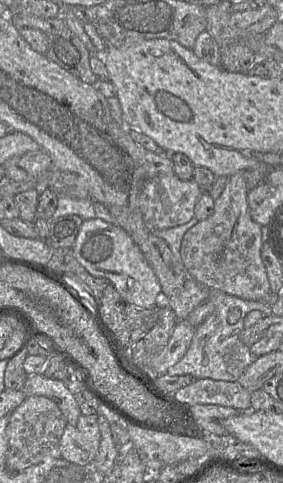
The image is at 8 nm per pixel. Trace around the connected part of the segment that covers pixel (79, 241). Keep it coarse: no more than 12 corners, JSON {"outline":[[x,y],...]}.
{"outline":[[84,220],[77,261],[139,309],[159,306],[158,278],[131,236]]}

